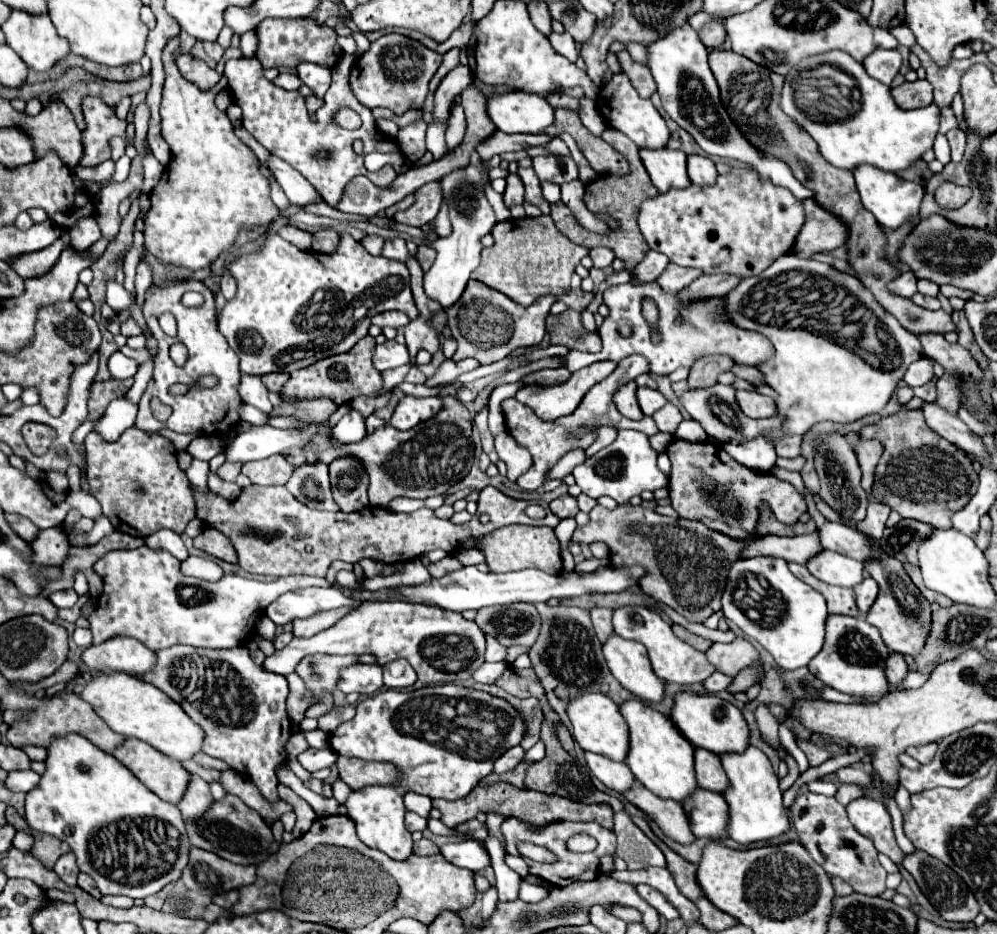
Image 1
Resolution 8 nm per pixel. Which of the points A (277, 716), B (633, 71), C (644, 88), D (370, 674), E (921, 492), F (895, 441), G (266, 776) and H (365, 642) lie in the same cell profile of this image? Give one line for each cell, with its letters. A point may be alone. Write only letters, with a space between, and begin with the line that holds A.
A G
B C
D
E F
H

